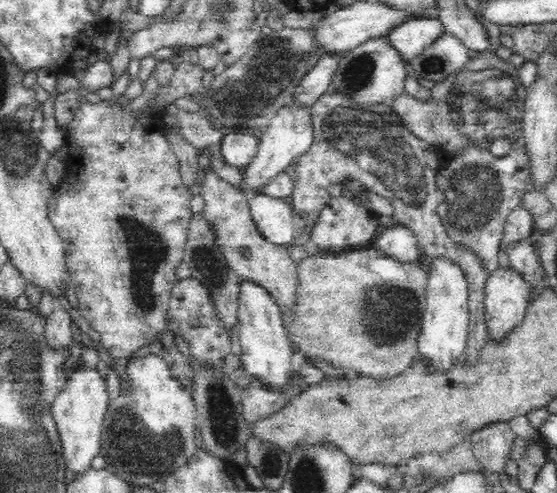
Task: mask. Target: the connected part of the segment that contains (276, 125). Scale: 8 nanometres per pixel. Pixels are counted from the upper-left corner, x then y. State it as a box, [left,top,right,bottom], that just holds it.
[233,109,312,201]

